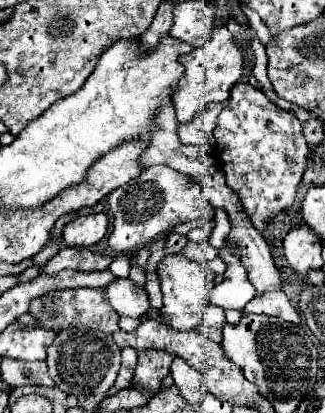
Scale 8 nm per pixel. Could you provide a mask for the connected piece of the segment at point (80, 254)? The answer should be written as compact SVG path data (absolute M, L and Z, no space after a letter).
M65 247L61 249L55 257L51 257L41 269L41 275L57 275L63 269L73 269L73 271L107 271L109 263L113 259L109 255L93 253L89 249L73 249Z

